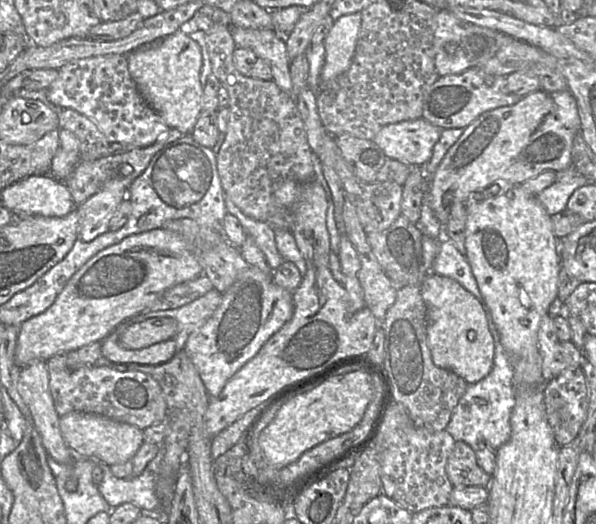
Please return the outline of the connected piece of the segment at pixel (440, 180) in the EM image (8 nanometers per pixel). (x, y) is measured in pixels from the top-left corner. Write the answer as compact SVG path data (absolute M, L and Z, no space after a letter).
M542 89L522 96L513 105L487 111L464 128L462 135L447 151L427 187L426 200L435 217L445 226L451 206L466 203L472 192L477 192L498 181L520 185L544 171L561 171L572 165L572 144L580 130L580 116L575 97L569 90L548 93Z

